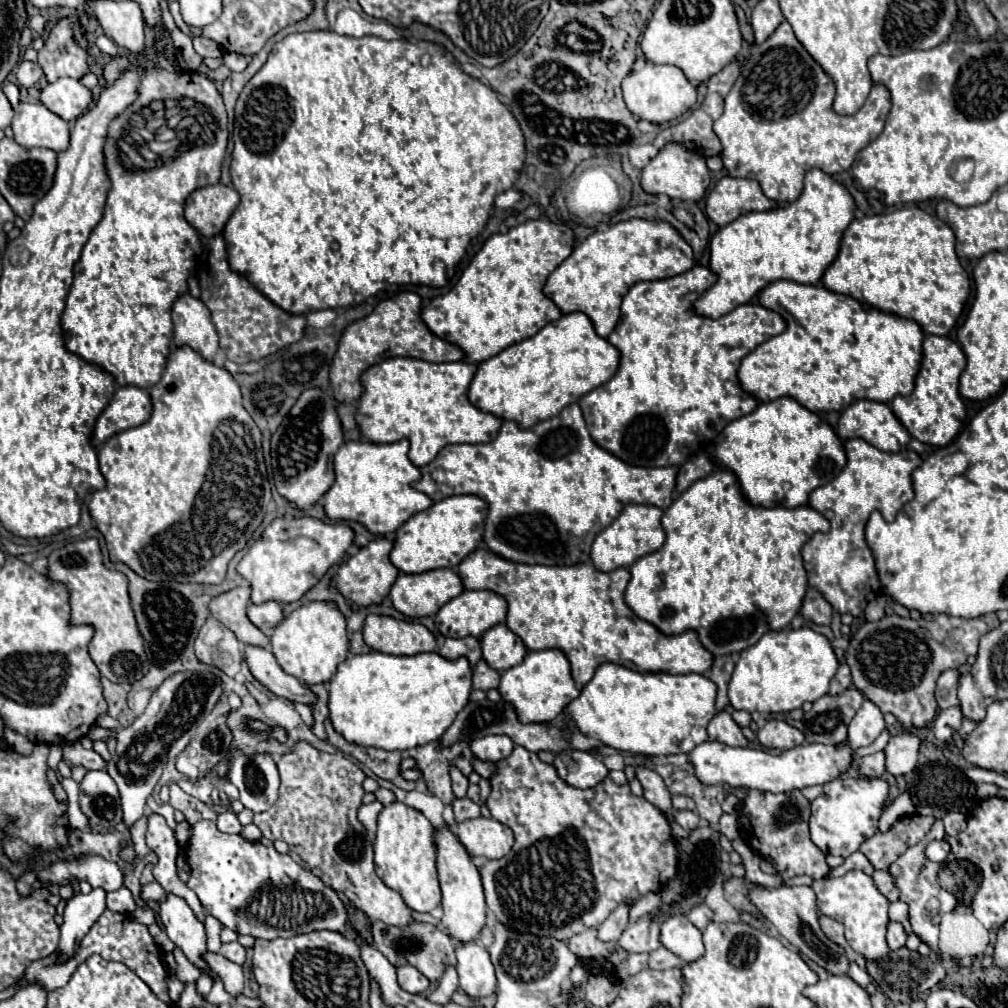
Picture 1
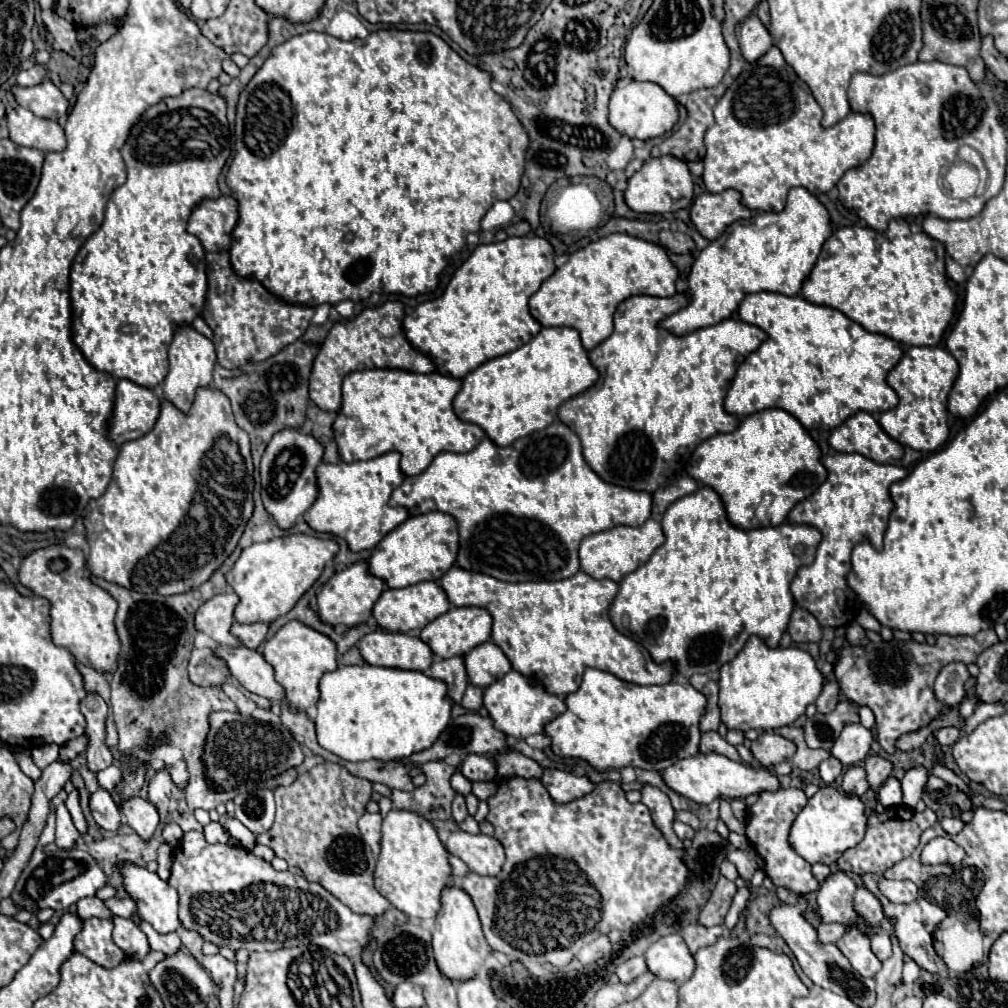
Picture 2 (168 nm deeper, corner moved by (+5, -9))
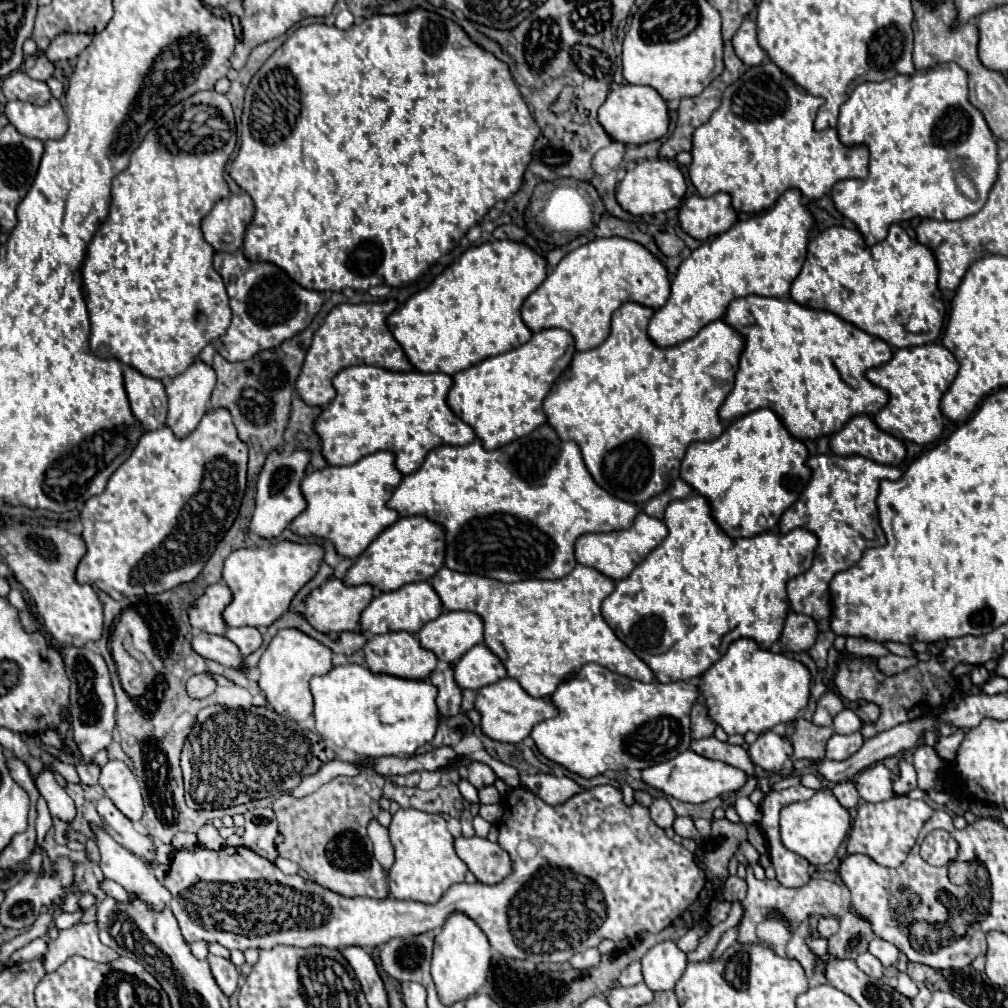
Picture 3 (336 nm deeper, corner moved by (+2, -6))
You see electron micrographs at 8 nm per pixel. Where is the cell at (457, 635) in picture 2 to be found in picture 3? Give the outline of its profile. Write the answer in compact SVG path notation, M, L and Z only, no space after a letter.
M443 612L419 630L423 648L435 652L439 660L457 662L467 650L483 642L483 620L475 612Z

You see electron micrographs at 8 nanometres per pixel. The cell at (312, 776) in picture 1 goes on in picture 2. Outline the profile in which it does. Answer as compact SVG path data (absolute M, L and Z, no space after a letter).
M338 763L316 765L290 787L278 787L274 791L276 821L270 831L256 839L268 845L290 867L300 867L308 881L320 883L352 911L380 917L390 903L374 887L376 857L366 851L356 825L366 813L370 795L372 783L368 779L350 775Z

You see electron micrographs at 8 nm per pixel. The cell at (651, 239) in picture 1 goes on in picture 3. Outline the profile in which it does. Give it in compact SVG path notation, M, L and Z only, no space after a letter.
M611 236L597 238L569 252L543 284L523 302L525 324L539 332L543 328L565 328L575 338L577 350L591 350L609 336L611 314L625 302L661 308L671 292L667 268L639 242Z

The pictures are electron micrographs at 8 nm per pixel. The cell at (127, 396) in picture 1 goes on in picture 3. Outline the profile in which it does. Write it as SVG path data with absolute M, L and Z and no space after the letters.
M123 366L125 390L131 404L131 412L145 432L157 430L167 420L167 396L165 386L155 380L139 374L131 366Z

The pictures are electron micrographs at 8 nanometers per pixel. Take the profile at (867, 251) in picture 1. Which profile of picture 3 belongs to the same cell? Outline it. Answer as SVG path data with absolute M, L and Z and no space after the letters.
M893 224L889 228L887 238L873 246L867 246L863 236L857 230L831 226L821 234L817 234L815 238L811 238L809 254L803 264L803 270L799 272L799 276L791 286L791 300L809 308L829 310L841 316L843 320L855 324L863 332L885 340L889 346L909 348L939 338L943 330L945 304L937 280L939 280L939 268L937 268L935 254L931 252L931 248L911 238L901 228L901 224Z

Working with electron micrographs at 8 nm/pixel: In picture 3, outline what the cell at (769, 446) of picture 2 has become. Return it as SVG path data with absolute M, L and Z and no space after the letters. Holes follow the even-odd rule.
M763 408L763 410L755 410L751 414L737 418L715 440L689 444L683 464L681 464L681 478L709 500L713 516L717 524L725 530L725 534L729 534L731 538L755 536L755 534L773 530L779 524L781 514L791 504L795 504L803 488L807 488L811 480L811 468L807 468L807 456L809 456L807 446L799 438L791 436L791 432L787 432L785 424L779 420L775 412L771 412L769 408ZM761 516L767 520L765 526L759 524Z

